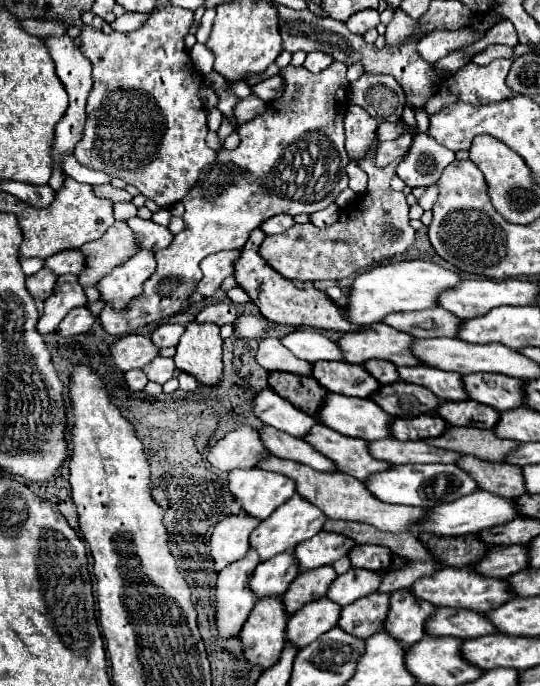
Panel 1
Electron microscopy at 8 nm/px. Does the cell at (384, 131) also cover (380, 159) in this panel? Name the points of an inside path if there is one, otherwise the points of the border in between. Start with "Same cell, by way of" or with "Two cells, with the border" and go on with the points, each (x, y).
Two cells, with the border (378, 141), (393, 141), (397, 138), (402, 137), (404, 133), (414, 133)

